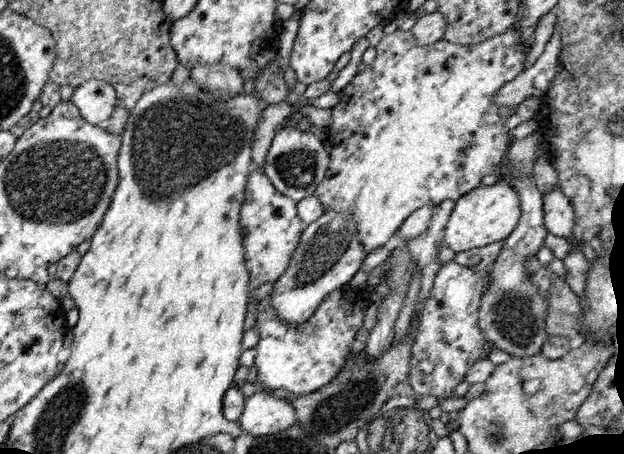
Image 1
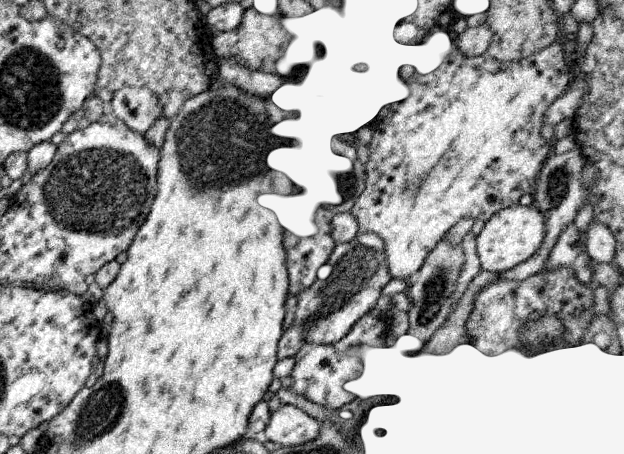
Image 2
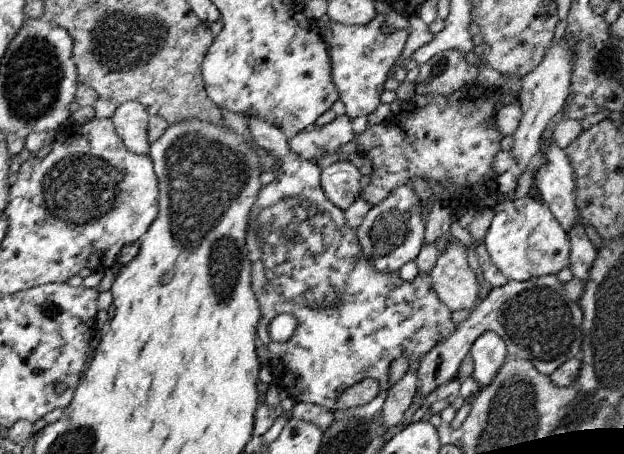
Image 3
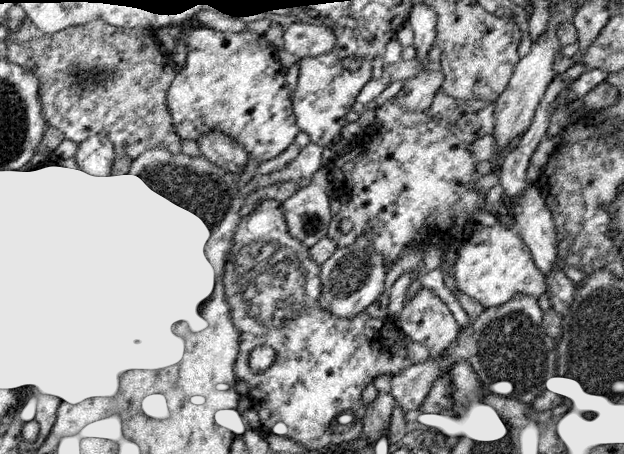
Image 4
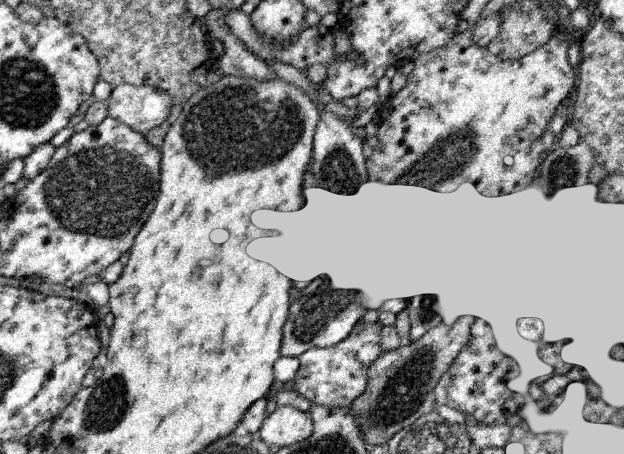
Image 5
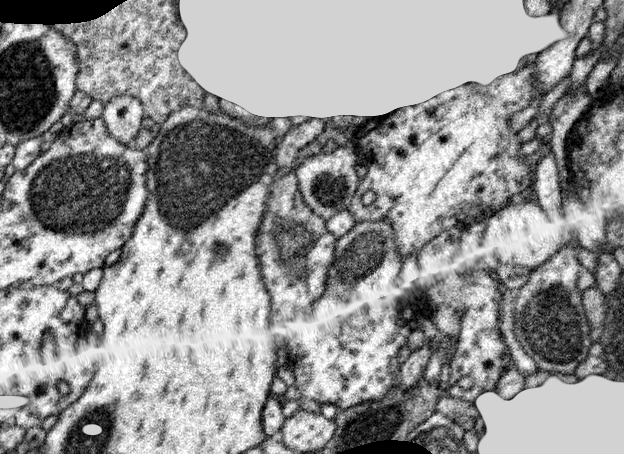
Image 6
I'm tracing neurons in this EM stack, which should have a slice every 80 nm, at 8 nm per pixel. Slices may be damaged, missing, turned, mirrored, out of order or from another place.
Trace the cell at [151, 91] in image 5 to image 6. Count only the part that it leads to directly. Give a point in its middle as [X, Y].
[124, 116]

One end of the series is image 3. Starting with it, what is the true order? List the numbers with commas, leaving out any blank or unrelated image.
3, 4, 6, 1, 2, 5

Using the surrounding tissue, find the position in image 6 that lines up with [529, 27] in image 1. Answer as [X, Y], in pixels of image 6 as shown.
[561, 49]

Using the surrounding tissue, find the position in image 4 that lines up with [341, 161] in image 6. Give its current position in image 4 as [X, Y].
[315, 192]

